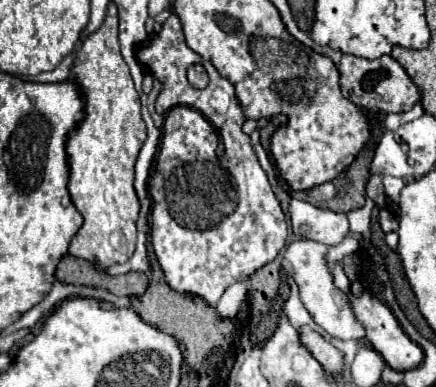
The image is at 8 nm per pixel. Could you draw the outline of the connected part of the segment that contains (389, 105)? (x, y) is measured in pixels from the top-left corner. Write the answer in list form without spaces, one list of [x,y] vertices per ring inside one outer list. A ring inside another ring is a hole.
[[[344,55],[338,65],[338,71],[340,71],[342,95],[366,111],[372,109],[372,113],[384,113],[384,115],[402,113],[402,111],[410,111],[420,101],[418,87],[412,83],[408,73],[392,57],[380,57],[370,61],[354,55]],[[364,75],[372,75],[372,85],[370,79]]]

